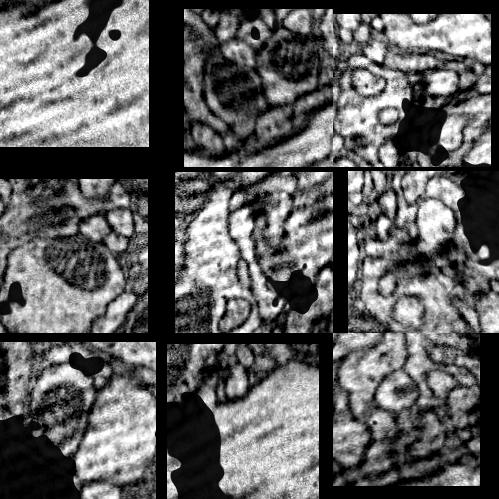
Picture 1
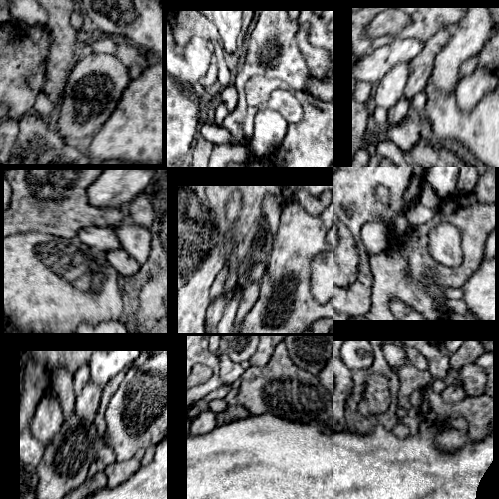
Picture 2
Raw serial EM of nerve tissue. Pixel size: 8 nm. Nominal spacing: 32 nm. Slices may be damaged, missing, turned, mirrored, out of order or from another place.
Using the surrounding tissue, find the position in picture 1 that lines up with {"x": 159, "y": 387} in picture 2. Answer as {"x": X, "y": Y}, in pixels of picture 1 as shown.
{"x": 194, "y": 318}

